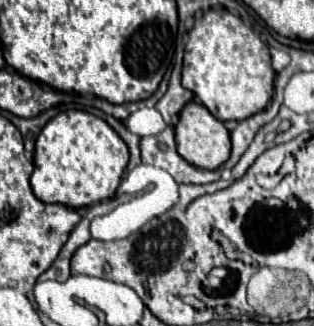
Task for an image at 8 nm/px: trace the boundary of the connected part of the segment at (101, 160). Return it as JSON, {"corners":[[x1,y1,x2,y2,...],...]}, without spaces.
{"corners":[[66,110,56,114,36,138,30,184,42,202,84,208,116,194,128,158,128,146,102,118,82,110]]}

